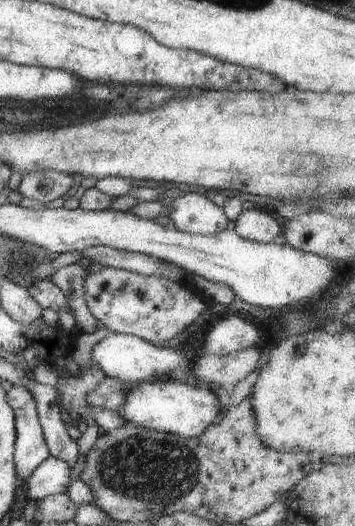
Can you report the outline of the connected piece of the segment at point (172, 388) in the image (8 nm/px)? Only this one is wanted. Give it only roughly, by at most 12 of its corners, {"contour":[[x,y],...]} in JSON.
{"contour":[[172,379],[134,384],[117,413],[192,438],[224,411],[218,395]]}

